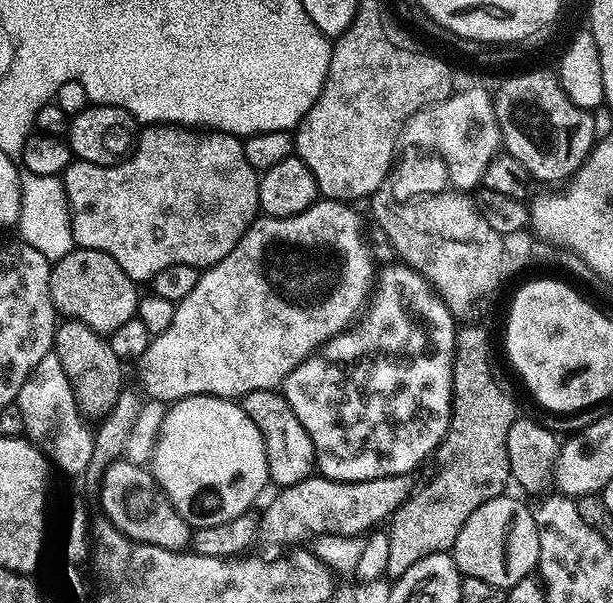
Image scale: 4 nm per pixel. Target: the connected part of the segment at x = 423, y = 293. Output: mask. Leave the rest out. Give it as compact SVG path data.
M389 262L382 268L385 269L382 272L380 269L376 273L367 307L360 313L356 323L337 336L332 336L316 352L311 353L303 362L299 362L299 366L295 366L295 370L291 370L291 374L287 374L283 385L283 394L287 398L291 410L295 410L295 418L299 418L299 422L303 422L303 430L307 430L307 434L311 438L316 471L327 477L328 480L359 482L388 476L408 476L416 473L416 468L440 444L442 447L443 441L449 435L449 419L452 414L453 355L459 331L458 325L453 325L455 317L449 307L441 301L440 296L430 288L429 283L414 268L404 262Z

